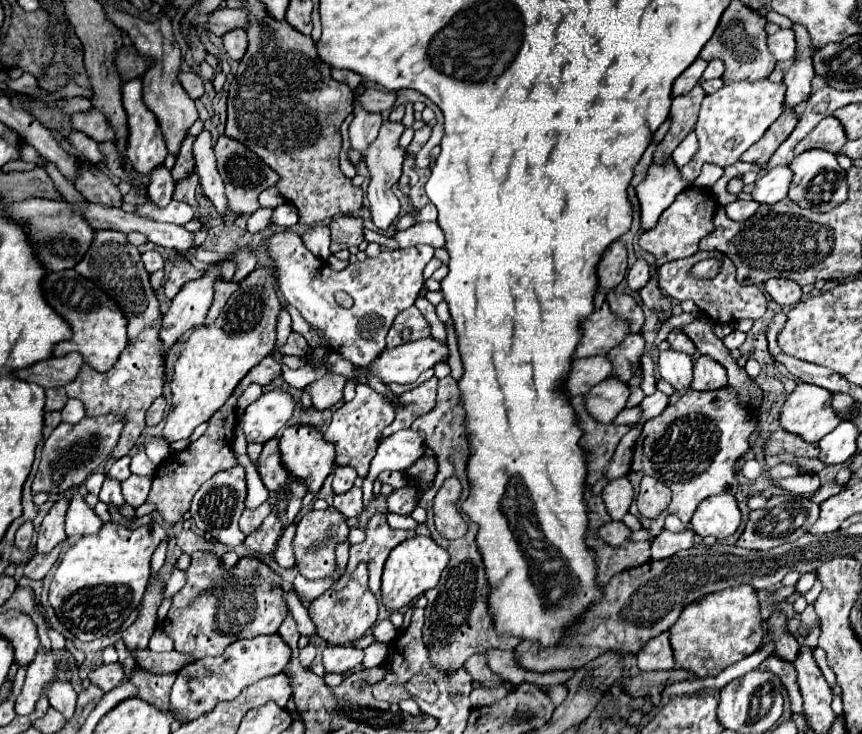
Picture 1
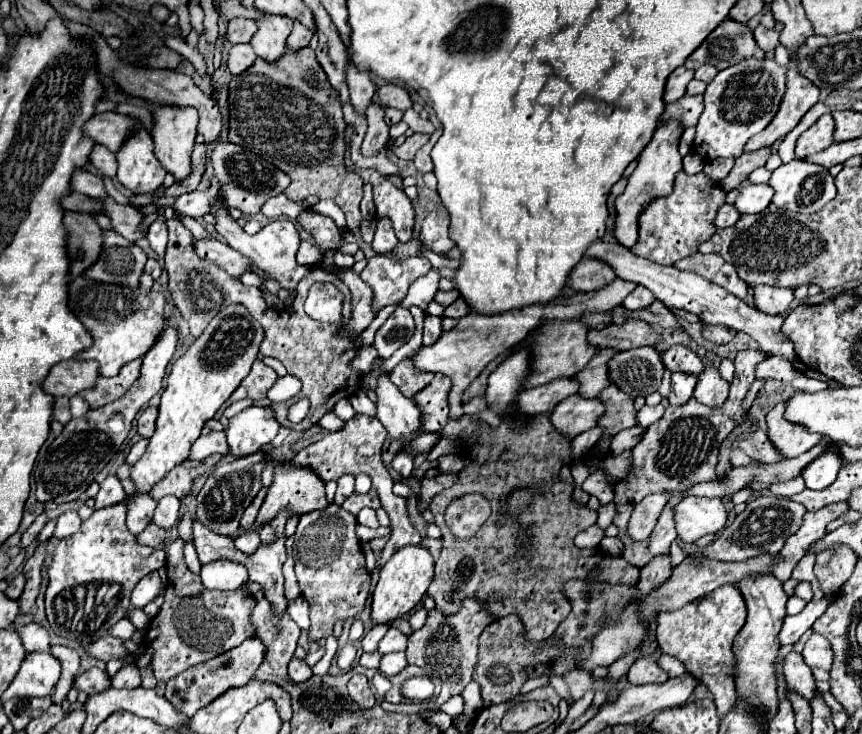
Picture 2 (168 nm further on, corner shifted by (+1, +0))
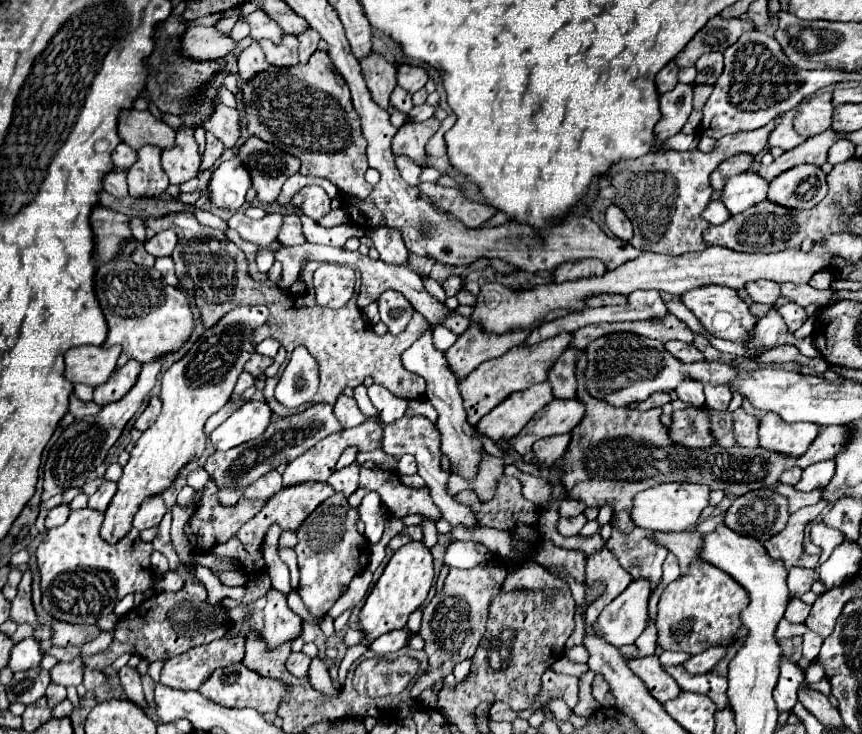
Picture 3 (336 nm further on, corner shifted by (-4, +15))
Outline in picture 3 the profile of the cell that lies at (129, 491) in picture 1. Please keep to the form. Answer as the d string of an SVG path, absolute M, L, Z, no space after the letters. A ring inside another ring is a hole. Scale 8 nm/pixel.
M149 496L149 500L145 500L145 504L141 504L141 508L137 510L133 526L137 530L151 528L151 526L161 522L165 512L167 512L167 508L165 508L165 502L163 502L163 496Z

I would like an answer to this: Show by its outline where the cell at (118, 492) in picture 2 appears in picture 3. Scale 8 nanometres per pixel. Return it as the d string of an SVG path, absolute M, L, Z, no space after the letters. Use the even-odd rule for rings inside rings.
M105 480L99 490L89 498L89 508L95 508L95 510L107 510L113 494L117 492L117 482L113 480Z

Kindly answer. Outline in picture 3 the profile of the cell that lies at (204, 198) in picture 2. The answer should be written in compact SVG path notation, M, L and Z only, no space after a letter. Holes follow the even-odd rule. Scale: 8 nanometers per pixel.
M231 158L227 162L221 162L219 168L213 170L211 180L207 182L203 194L207 196L213 208L237 212L245 204L245 192L249 188L251 188L249 172L239 160Z

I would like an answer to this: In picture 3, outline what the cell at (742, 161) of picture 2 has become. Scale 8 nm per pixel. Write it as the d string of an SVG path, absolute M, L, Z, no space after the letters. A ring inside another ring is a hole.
M741 152L741 156L731 156L729 160L721 162L721 164L717 166L717 170L711 174L711 184L713 184L713 188L715 188L715 190L721 190L731 176L737 176L737 174L741 174L741 172L747 172L753 162L755 162L755 156L749 154L749 152Z

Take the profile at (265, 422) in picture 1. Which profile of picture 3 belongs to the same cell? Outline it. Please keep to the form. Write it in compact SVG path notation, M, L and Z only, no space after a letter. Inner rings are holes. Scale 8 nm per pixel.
M249 400L237 408L219 428L213 430L211 444L217 450L229 450L237 444L255 440L271 422L271 408L265 400Z

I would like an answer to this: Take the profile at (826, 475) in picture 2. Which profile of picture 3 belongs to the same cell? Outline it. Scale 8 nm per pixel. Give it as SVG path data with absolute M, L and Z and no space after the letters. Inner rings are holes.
M823 460L823 462L811 464L809 468L803 470L803 476L801 476L799 484L795 484L795 486L797 486L797 490L803 490L803 492L823 488L833 478L833 472L835 472L833 460Z

